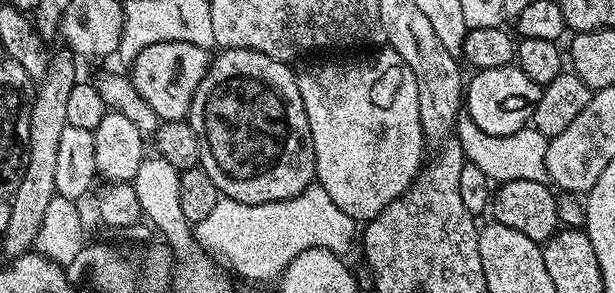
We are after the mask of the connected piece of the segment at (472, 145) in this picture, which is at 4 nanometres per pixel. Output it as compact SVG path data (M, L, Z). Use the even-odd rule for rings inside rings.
M463 113L457 120L457 141L463 150L464 160L477 165L477 169L481 169L481 173L485 173L485 177L496 184L514 179L548 182L545 169L548 136L542 135L540 131L535 130L534 126L528 125L517 133L505 137L493 137L477 129L477 125L473 125L471 118Z

